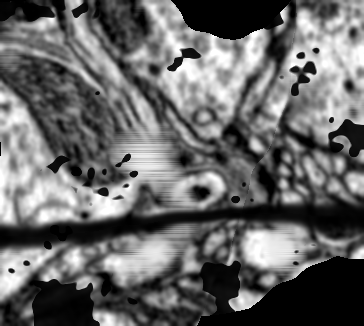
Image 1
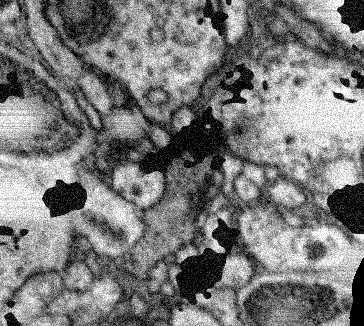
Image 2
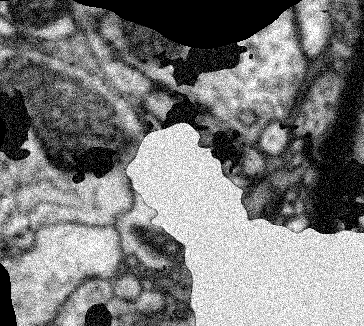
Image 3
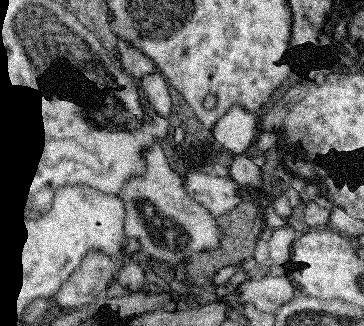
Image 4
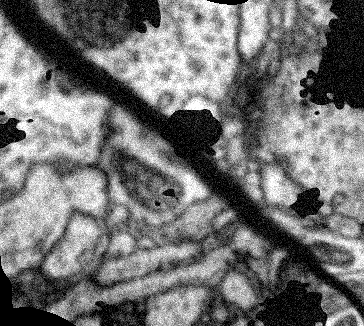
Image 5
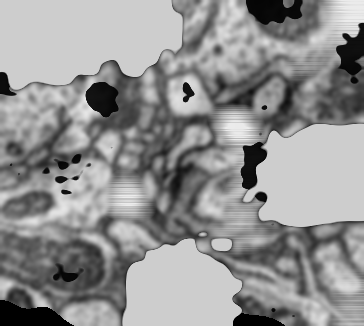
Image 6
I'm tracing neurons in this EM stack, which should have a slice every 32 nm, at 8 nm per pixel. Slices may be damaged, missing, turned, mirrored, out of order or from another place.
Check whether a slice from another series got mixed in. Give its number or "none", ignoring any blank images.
none

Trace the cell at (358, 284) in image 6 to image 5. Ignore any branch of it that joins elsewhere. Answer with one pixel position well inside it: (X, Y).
(74, 252)

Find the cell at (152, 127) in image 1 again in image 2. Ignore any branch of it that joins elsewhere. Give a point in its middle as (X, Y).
(95, 89)

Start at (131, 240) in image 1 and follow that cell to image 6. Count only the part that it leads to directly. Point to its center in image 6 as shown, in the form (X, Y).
(287, 265)

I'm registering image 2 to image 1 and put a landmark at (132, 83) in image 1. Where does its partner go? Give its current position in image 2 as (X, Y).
(86, 67)

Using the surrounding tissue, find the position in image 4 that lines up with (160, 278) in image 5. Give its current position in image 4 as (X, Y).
(165, 317)

